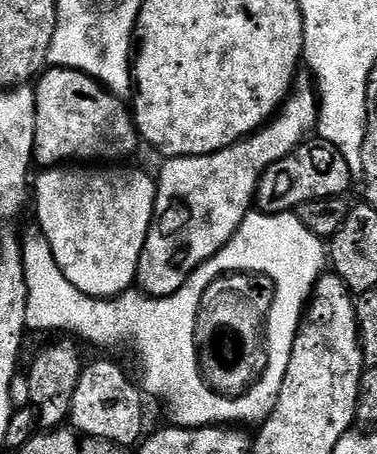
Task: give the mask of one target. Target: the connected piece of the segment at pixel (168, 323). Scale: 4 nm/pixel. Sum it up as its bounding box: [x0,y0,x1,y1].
[21,210,327,430]

